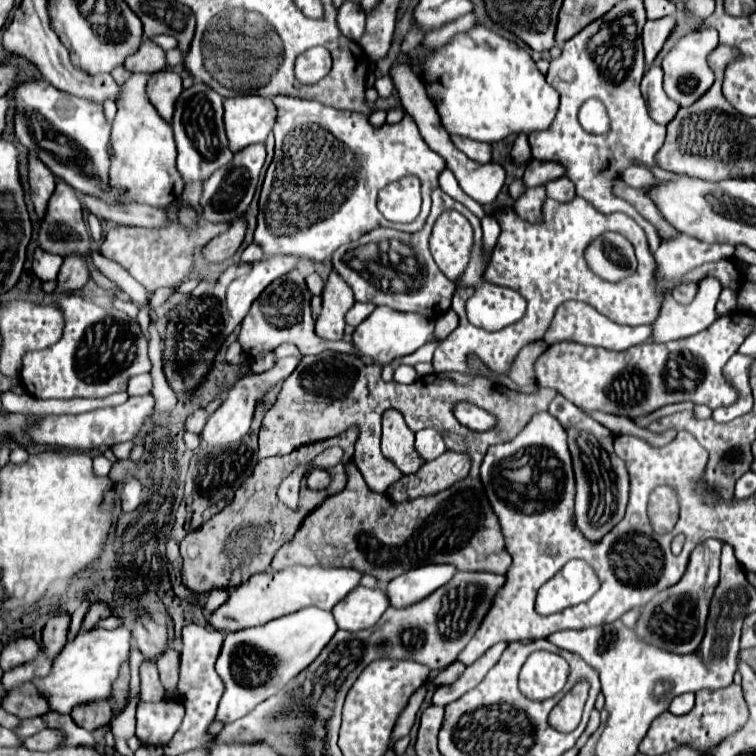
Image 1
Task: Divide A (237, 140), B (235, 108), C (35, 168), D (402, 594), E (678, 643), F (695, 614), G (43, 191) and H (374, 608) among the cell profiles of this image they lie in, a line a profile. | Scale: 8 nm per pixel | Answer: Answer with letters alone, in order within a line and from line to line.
A B
C G
D
E F
H

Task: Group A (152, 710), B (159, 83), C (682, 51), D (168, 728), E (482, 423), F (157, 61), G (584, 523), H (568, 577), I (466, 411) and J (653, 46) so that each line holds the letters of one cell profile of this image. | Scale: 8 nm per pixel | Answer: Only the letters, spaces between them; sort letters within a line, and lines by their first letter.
A D
B
C
E I
F
G
H
J

